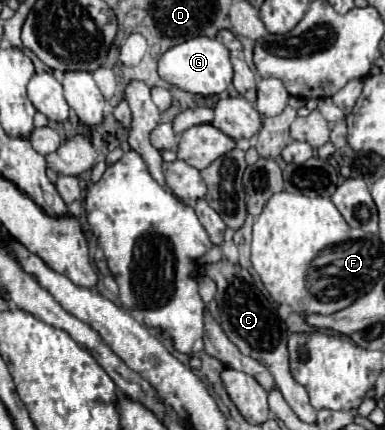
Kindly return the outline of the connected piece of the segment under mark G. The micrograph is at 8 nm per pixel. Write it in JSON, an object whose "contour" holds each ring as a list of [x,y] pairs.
{"contour":[[[193,37],[183,41],[159,57],[159,75],[167,83],[199,95],[219,95],[223,93],[233,79],[233,67],[229,61],[229,51],[219,39],[211,37]]]}

